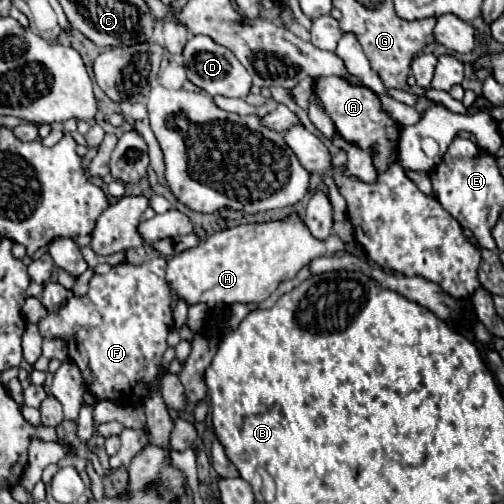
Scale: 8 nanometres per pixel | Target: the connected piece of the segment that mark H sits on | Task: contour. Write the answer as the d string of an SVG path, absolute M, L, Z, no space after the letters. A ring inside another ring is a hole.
M291 213L281 221L241 223L209 235L207 241L167 261L167 281L171 283L171 291L189 305L199 301L209 307L231 305L237 301L261 303L277 289L281 281L293 279L311 259L333 255L343 249L345 243L337 235L329 235L329 239L323 241L313 239L299 215Z

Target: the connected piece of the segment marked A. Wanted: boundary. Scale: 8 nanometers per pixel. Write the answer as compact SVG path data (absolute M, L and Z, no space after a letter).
M331 77L331 79L317 79L315 81L315 93L321 101L321 105L327 109L331 115L337 131L351 143L363 147L363 149L373 149L373 165L377 171L385 171L391 163L395 163L395 147L399 141L399 125L381 109L379 97L359 85L349 85L345 79Z

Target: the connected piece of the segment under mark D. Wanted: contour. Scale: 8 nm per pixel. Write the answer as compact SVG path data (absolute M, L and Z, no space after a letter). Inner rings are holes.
M195 35L193 39L189 39L189 43L183 49L183 63L187 69L189 81L213 97L215 95L225 95L225 97L247 97L249 95L251 75L247 73L247 69L237 61L237 57L229 49L217 45L213 39L205 35Z

